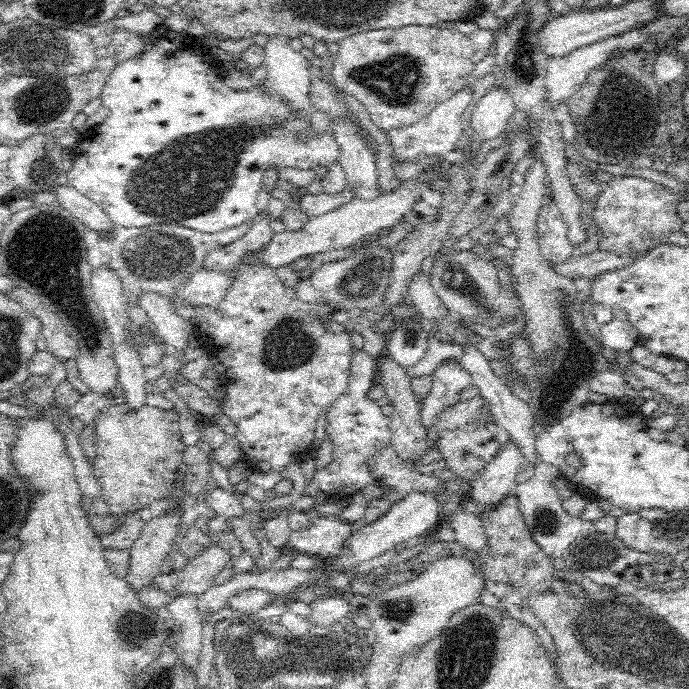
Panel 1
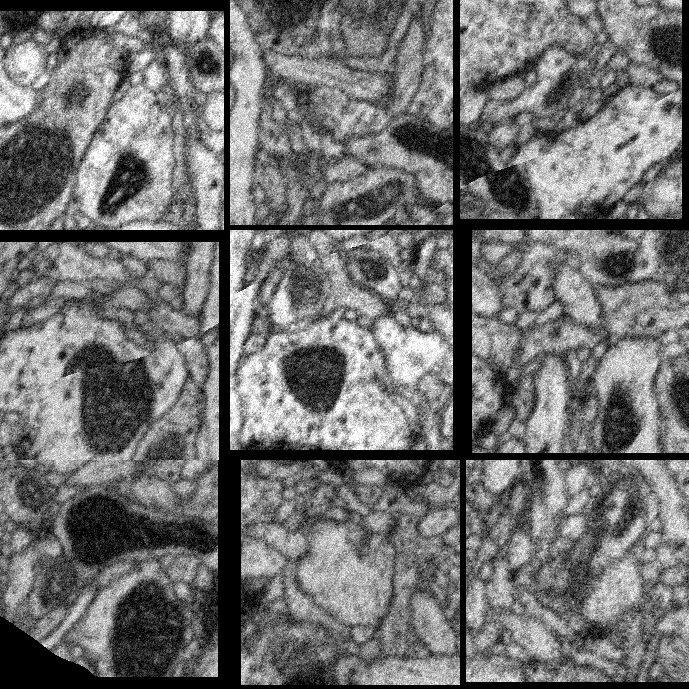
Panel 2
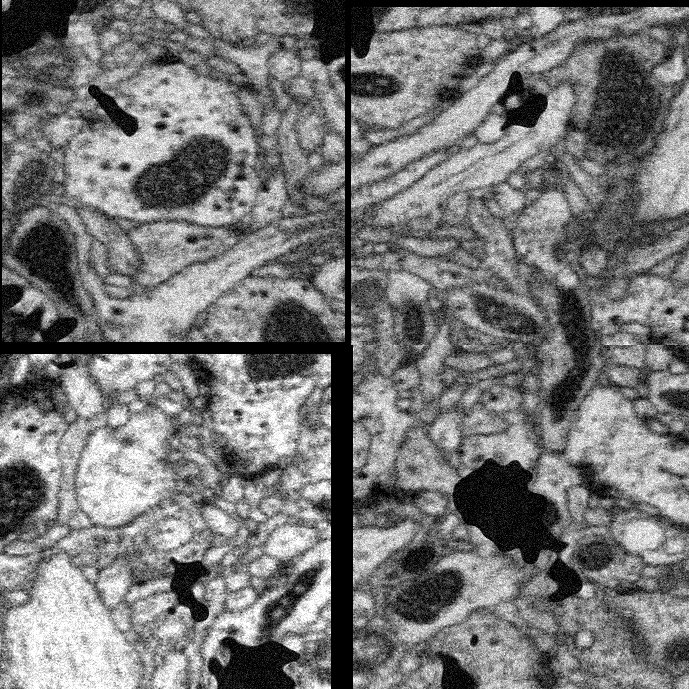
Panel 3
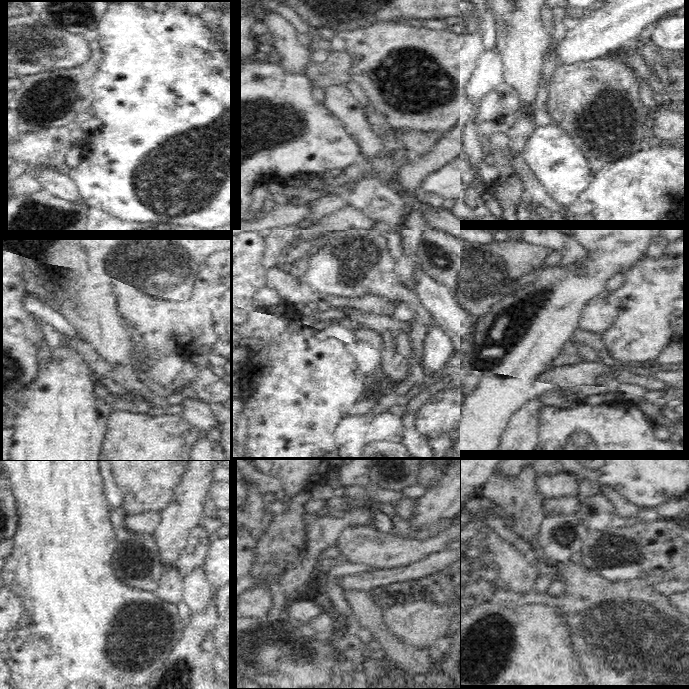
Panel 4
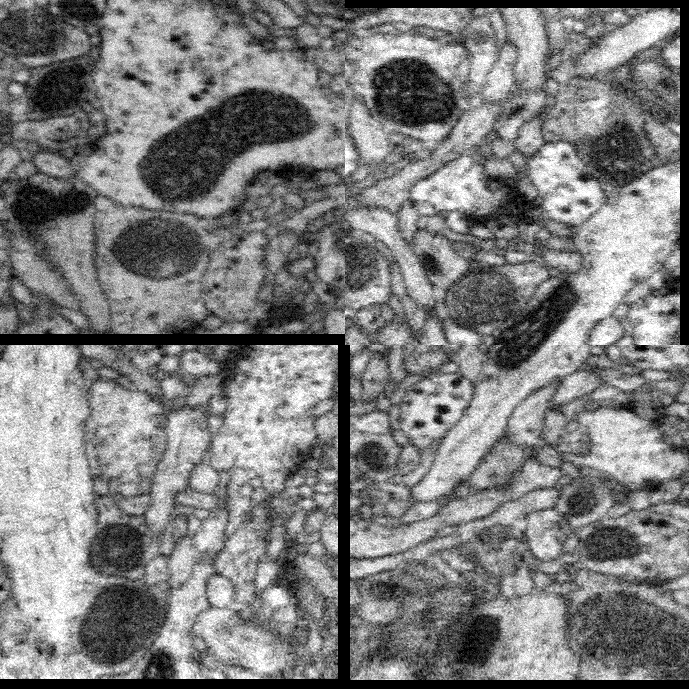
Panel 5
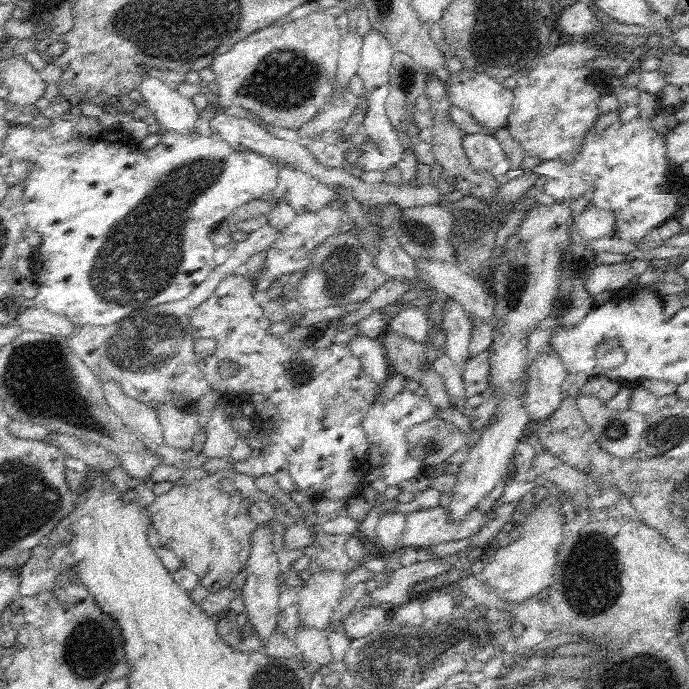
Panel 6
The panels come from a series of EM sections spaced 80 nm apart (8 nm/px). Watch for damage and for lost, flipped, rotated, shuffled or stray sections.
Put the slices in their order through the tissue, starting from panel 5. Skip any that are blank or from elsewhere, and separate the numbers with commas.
5, 4, 6, 1, 2, 3

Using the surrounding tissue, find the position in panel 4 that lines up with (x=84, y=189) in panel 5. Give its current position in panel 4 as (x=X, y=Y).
(x=80, y=198)

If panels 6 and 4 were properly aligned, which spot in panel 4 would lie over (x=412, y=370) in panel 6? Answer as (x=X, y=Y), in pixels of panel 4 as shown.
(x=404, y=391)

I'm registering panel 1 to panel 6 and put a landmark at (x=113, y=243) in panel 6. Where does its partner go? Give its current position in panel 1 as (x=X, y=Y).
(x=168, y=154)

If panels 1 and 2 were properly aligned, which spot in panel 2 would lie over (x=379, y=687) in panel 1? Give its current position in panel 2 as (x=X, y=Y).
(x=665, y=493)

